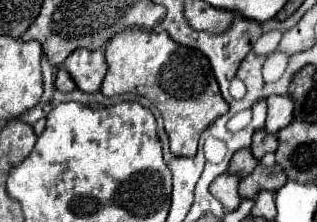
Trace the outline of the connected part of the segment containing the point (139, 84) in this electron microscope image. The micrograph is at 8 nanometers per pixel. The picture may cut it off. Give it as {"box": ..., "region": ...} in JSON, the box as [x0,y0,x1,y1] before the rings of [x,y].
{"box":[101,29,229,157],"region":[[[127,29],[117,33],[105,51],[107,57],[107,75],[103,79],[101,85],[101,93],[105,97],[113,97],[113,95],[123,95],[123,93],[135,93],[141,97],[147,97],[163,115],[165,121],[165,133],[169,137],[169,145],[171,145],[171,153],[173,155],[181,155],[181,157],[193,157],[197,153],[197,143],[201,133],[221,115],[225,115],[229,111],[229,103],[223,99],[217,79],[213,75],[213,69],[209,65],[209,59],[195,49],[189,49],[185,45],[175,43],[165,31],[161,31],[159,35],[153,31],[143,31],[143,29]]]}

